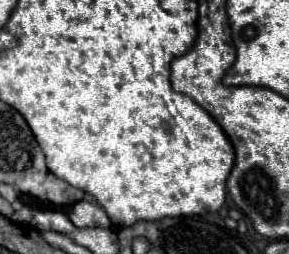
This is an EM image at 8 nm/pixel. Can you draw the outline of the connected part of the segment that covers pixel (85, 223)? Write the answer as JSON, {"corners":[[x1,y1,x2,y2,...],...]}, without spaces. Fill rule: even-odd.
{"corners":[[85,199,73,205,69,219,77,227,109,227,111,225,111,221,101,205,85,201]]}

